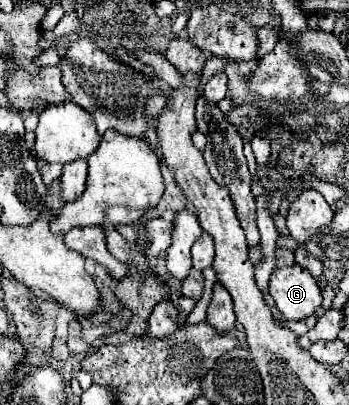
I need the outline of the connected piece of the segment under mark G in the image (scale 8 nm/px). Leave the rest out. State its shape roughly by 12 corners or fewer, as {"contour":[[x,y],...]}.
{"contour":[[300,265],[276,267],[270,295],[290,321],[322,305],[316,279]]}

